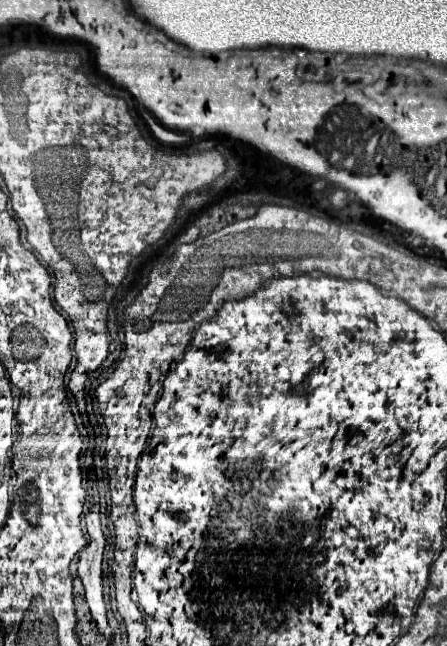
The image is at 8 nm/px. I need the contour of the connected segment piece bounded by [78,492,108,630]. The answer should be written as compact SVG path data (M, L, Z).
M92 494L94 506L90 514L86 514L86 530L90 534L88 546L82 550L78 558L78 576L86 590L86 602L100 630L106 630L106 604L102 594L102 552L104 552L104 534L100 528L100 504L98 494Z

